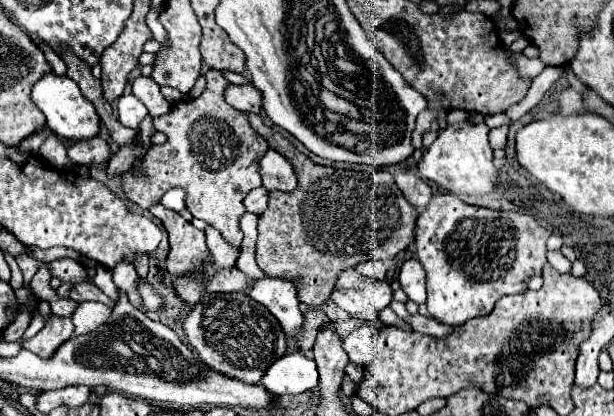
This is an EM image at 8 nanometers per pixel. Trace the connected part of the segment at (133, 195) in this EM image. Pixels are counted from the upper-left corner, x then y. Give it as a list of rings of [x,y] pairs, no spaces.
[[[209,70],[207,88],[199,98],[181,100],[165,116],[157,118],[159,132],[169,138],[167,144],[153,146],[143,164],[125,172],[121,182],[125,196],[143,210],[157,204],[169,188],[183,188],[187,210],[217,228],[239,250],[243,240],[239,228],[239,218],[245,214],[243,198],[261,186],[259,160],[269,146],[249,126],[245,114],[225,102],[223,92],[227,86],[229,82],[219,70]]]

